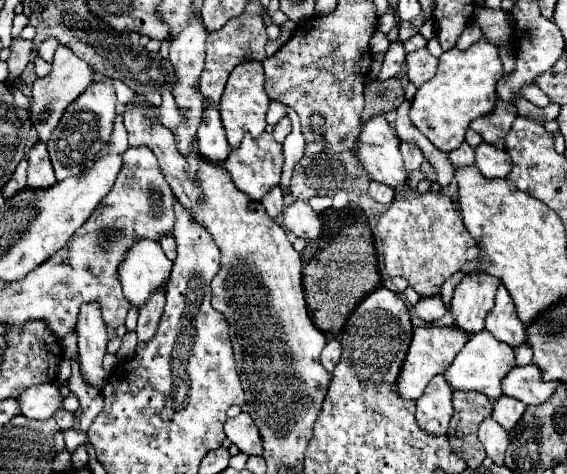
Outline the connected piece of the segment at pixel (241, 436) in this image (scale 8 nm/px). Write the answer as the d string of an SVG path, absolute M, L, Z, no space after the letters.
M239 413L225 423L225 435L231 443L235 443L245 455L261 455L263 441L255 421L247 413Z

